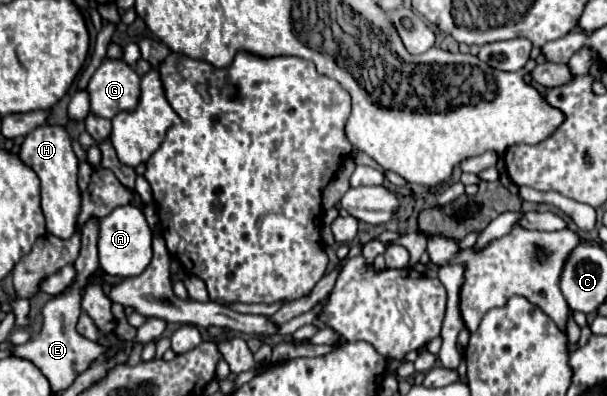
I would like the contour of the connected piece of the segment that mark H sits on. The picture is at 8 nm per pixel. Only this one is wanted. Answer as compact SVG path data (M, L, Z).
M42 125L26 135L20 147L22 161L34 169L40 179L42 191L42 211L46 217L48 233L70 239L78 229L78 215L80 215L80 189L78 189L78 159L72 151L70 137L64 127L56 125Z

